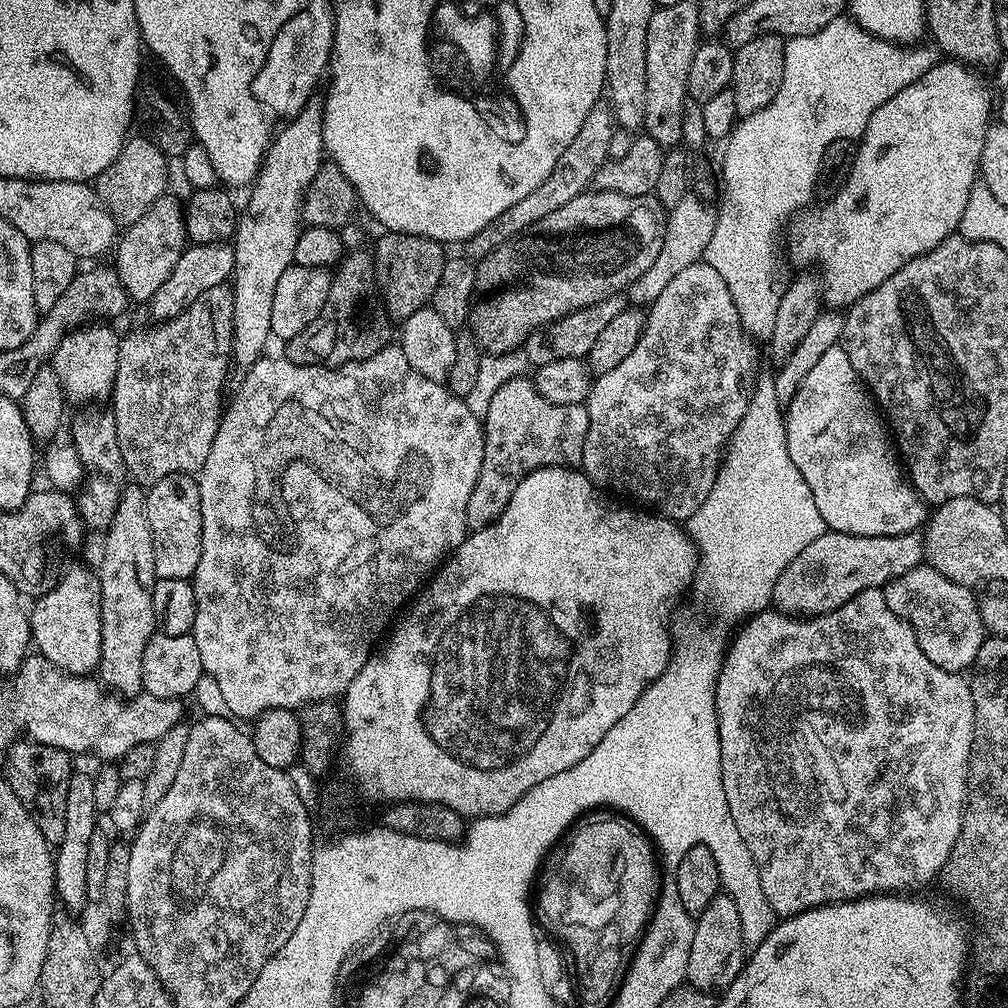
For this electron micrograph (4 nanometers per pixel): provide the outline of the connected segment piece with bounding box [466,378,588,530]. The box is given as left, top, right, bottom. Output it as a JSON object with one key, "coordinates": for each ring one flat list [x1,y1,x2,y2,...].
{"coordinates":[[531,379,508,380,500,386,482,417,484,453,470,506,466,506,469,529,489,528,506,510,518,482,539,468,579,466,588,429,588,410,584,404,558,406,538,394]]}

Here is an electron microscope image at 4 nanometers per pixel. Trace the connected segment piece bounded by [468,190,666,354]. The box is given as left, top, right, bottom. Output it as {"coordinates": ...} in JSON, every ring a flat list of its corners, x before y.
{"coordinates":[[589,190,574,198,574,202,566,202,566,206,554,210,554,214,546,214,527,234,502,242,502,246,476,264,472,308,468,311,468,324,476,343,488,354,512,352,524,345,531,332,550,321,623,293,658,258,665,219,665,209,655,195,627,196]]}

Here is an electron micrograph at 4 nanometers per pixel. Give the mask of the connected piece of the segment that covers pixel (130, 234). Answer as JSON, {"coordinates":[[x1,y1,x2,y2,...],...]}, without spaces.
{"coordinates":[[171,194,157,198,154,206,150,206,150,210,146,210,146,214,138,218,138,222,123,229,114,248,114,267,129,301,151,301,158,286,162,286,162,282,170,278,170,270,174,270,178,258,185,250,187,240,188,231,182,219,181,201,179,204]]}

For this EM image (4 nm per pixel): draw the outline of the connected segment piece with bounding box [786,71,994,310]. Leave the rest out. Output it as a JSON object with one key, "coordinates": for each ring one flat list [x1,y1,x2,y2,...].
{"coordinates":[[935,71,922,74,922,78,918,78,918,82,906,86,906,90,898,90,898,94,894,94,894,98,890,98,890,102,886,102,883,106,878,106,878,110,874,110,870,122,866,122,864,135,858,141,854,166,842,186,842,190,838,190,838,194,832,199,823,201,817,212,801,211,786,229,787,255,789,252,796,264,820,264,821,277,819,276,819,279,822,281,822,300,825,305,831,306,833,309,847,309,858,298,870,294,870,290,882,286,882,282,886,282,886,278,890,278,890,274,902,270,902,266,906,266,906,262,934,250,934,246,938,246,960,227,962,210,966,210,966,198,970,198,970,190,978,183,982,146,988,125,994,116,994,98,992,102,991,94,984,88,936,88,936,75]]}

